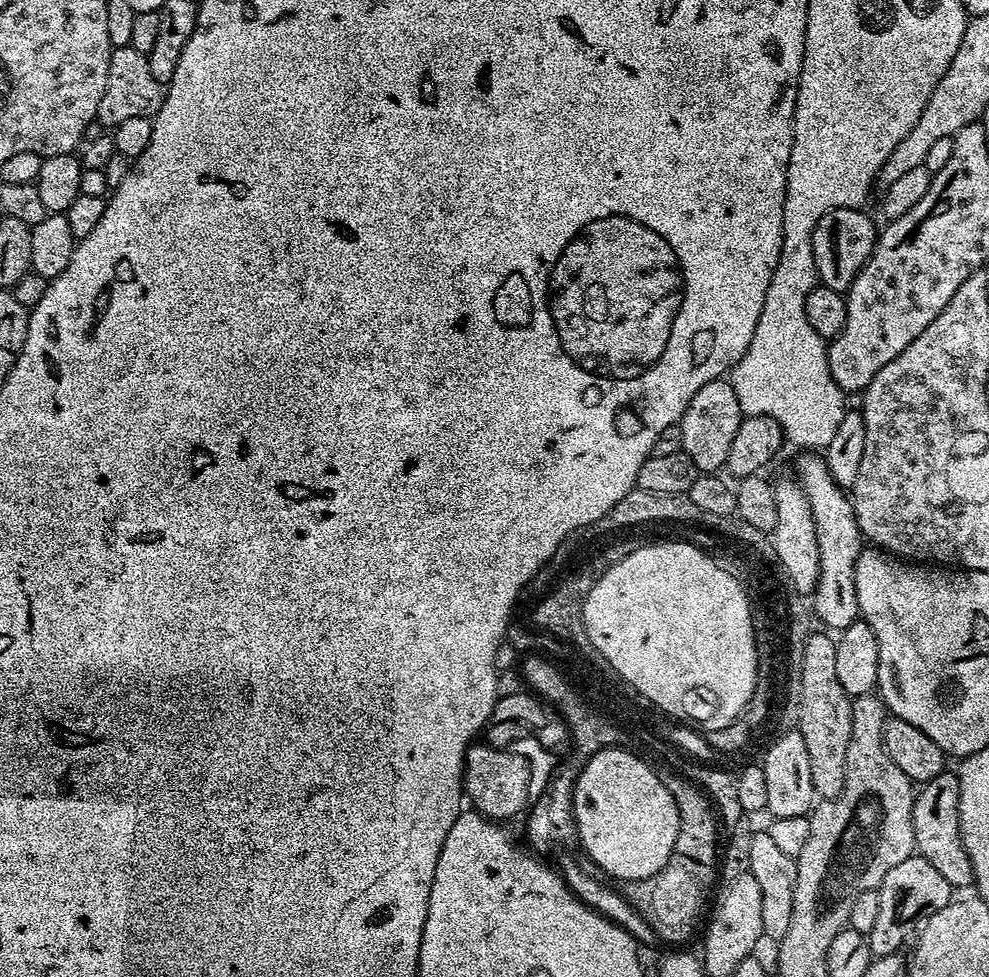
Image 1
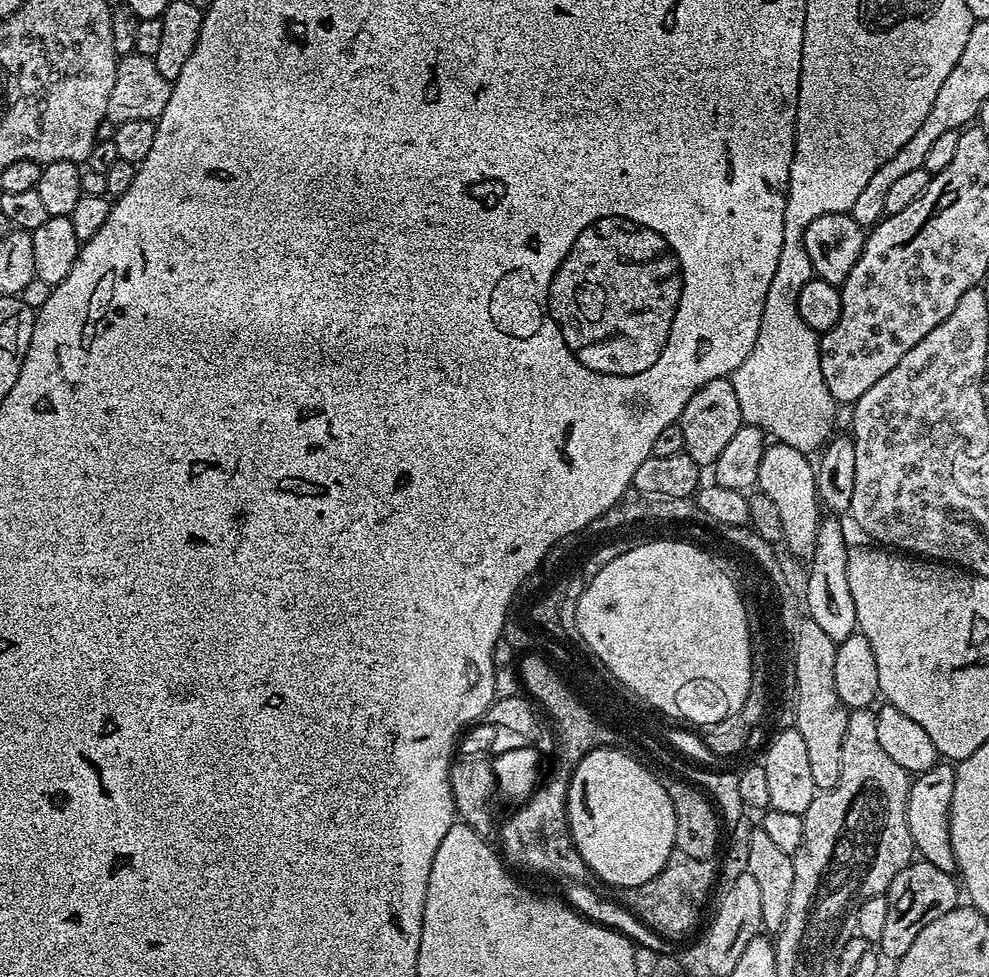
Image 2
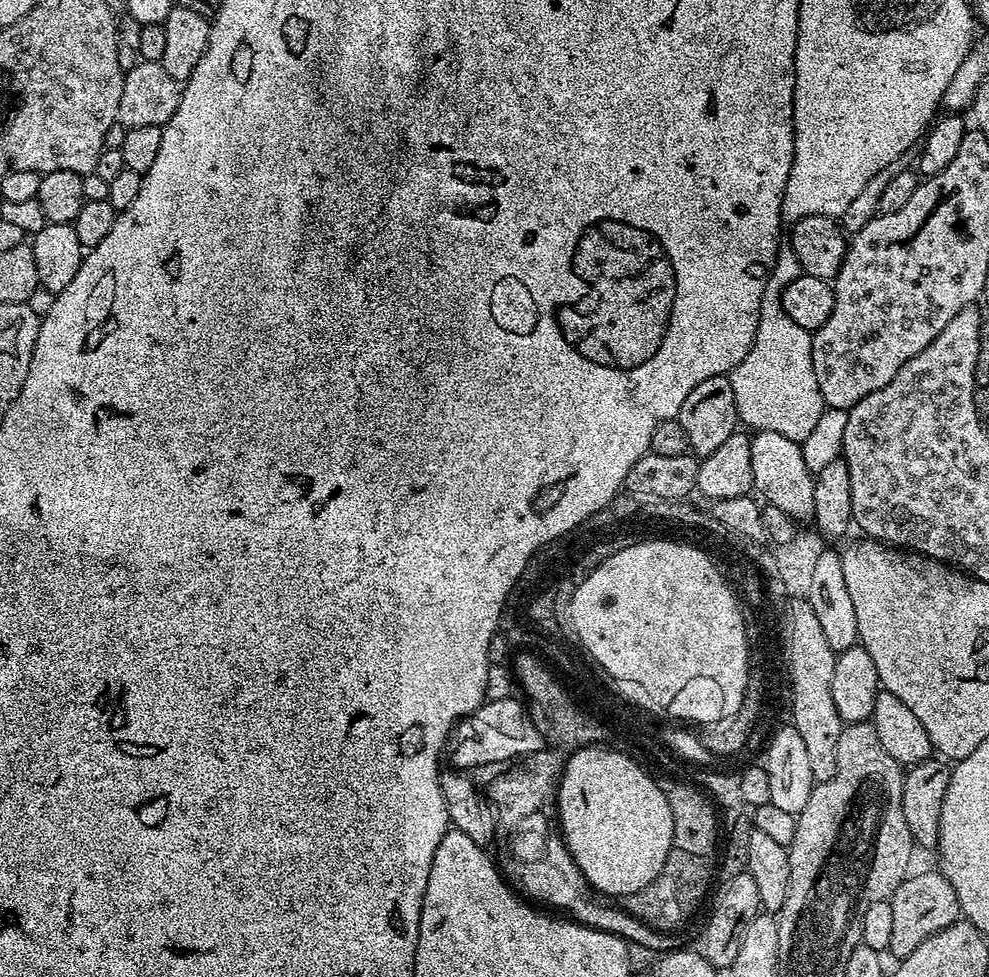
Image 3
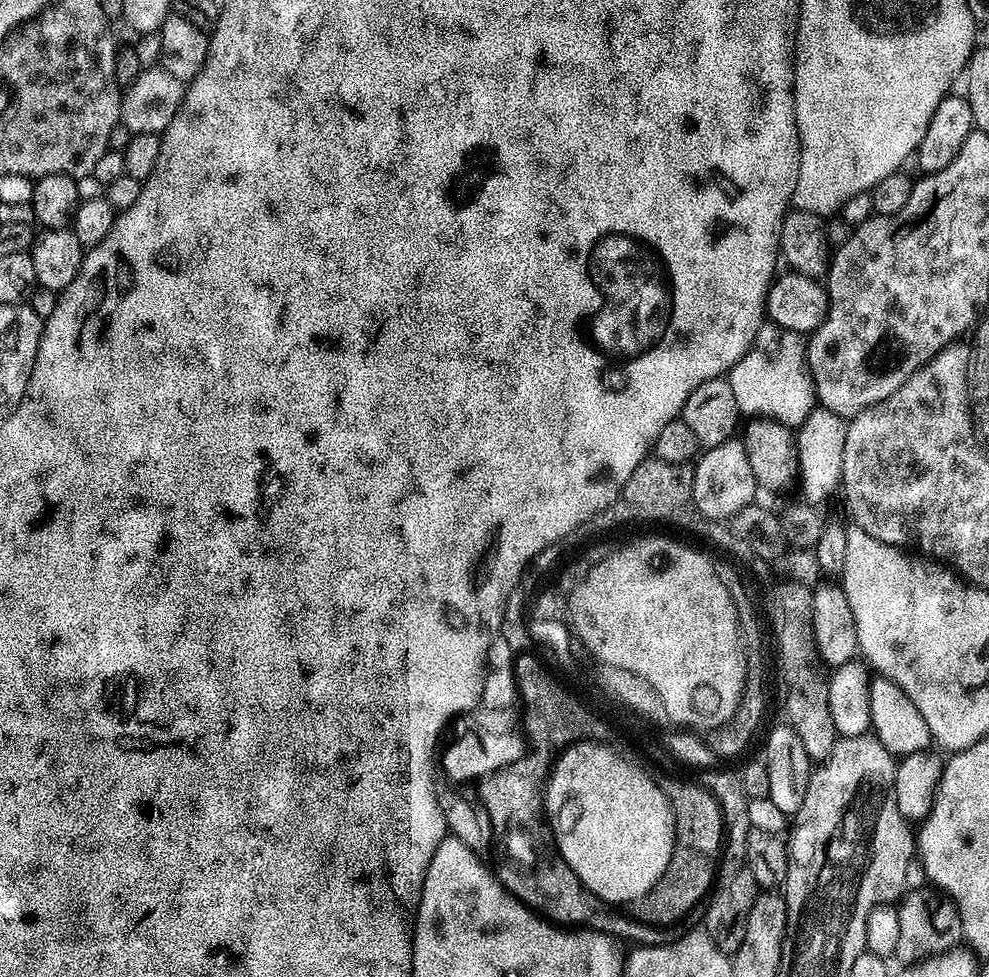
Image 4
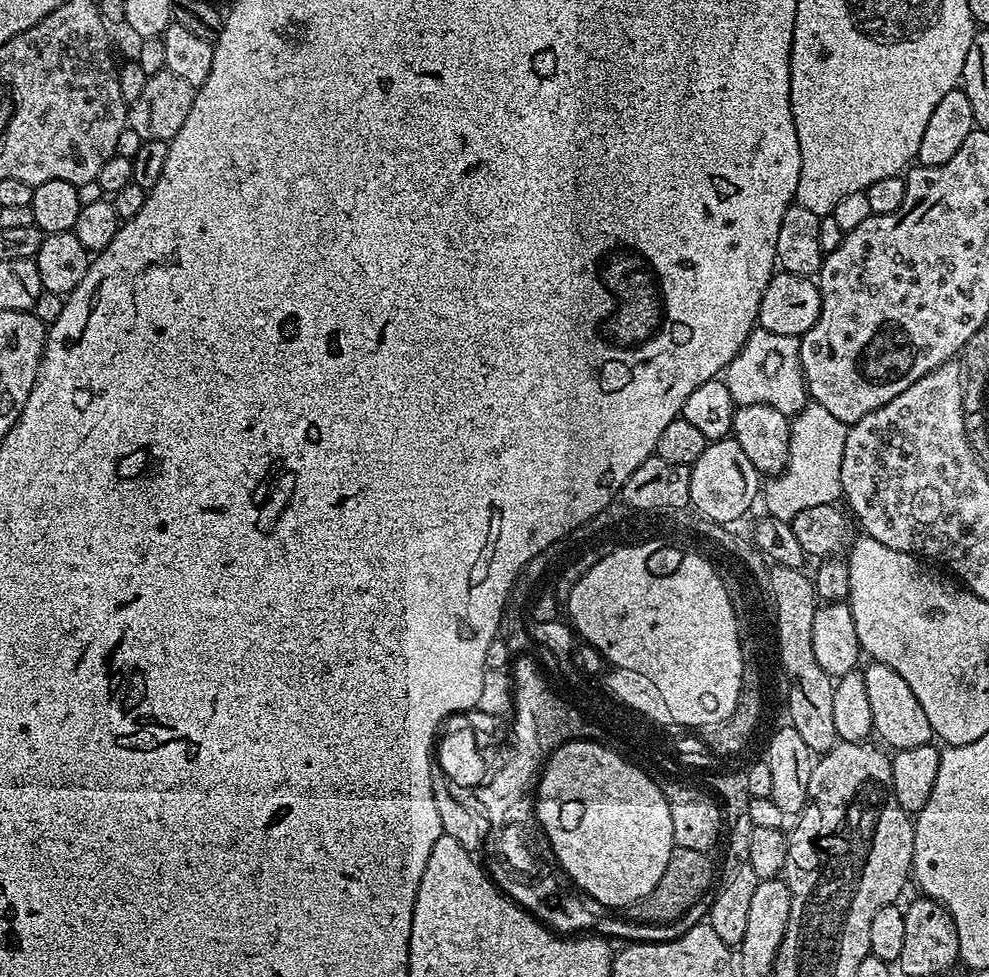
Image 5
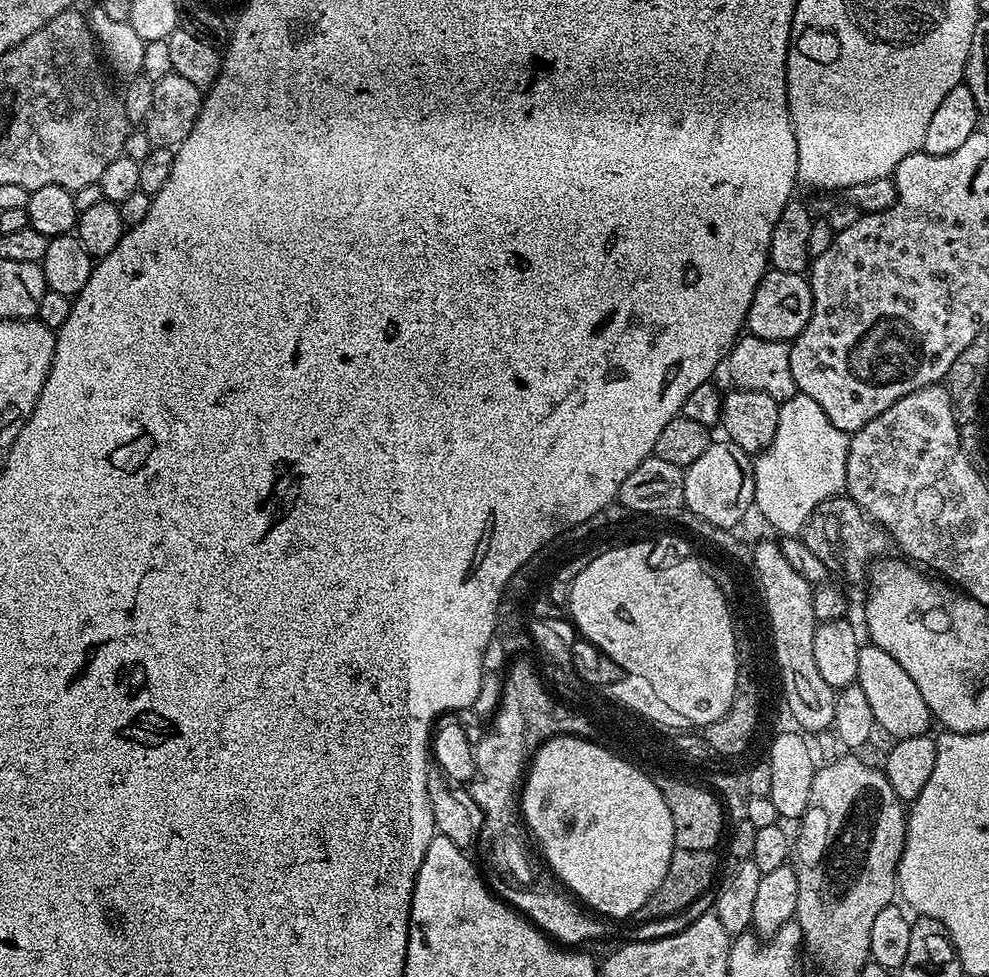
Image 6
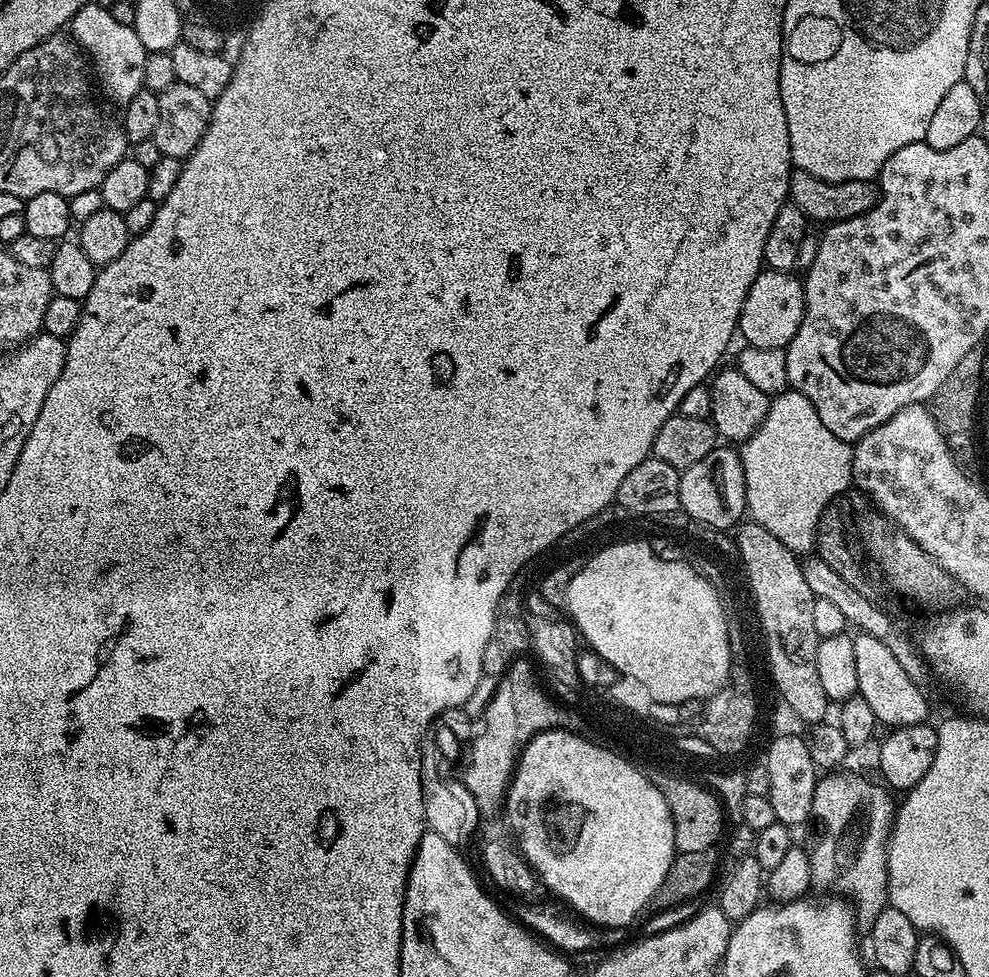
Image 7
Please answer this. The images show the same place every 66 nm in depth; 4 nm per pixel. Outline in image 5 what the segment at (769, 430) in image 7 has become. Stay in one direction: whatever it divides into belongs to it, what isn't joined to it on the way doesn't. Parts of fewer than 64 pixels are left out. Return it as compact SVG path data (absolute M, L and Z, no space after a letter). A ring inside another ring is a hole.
M809 402L805 404L804 409L791 421L790 427L792 433L790 434L790 446L788 447L788 465L784 471L779 473L775 478L769 479L762 488L762 504L766 507L767 515L776 516L779 520L791 522L791 520L798 515L802 510L806 510L810 506L818 506L819 504L836 504L841 499L842 493L840 490L840 475L842 474L842 450L846 450L846 434L849 430L849 425L843 424L838 418L834 418L834 414L830 414L830 410L826 410L826 406Z

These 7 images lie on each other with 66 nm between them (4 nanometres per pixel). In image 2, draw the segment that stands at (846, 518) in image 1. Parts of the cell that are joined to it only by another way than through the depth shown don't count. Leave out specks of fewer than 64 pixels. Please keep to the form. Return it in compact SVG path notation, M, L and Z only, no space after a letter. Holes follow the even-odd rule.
M824 518L820 521L816 549L810 558L812 569L808 572L808 585L802 594L803 603L808 603L807 619L818 622L824 633L830 634L834 641L850 638L857 631L854 597L850 594L850 581L846 578L846 562L850 544L844 541L844 532L836 518Z

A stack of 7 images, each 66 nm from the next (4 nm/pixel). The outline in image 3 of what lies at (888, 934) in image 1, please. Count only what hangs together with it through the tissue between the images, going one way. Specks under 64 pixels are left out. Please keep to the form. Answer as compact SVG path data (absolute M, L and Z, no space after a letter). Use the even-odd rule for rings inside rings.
M939 870L905 876L898 890L894 890L891 902L894 919L888 952L896 955L897 961L906 959L931 935L950 927L962 916L958 894L954 894L954 886L950 886L944 873Z

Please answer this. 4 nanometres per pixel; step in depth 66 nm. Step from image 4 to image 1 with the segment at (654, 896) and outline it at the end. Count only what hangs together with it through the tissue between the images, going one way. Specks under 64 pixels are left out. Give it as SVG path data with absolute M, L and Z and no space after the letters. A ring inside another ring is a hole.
M673 854L662 866L662 870L646 878L625 880L619 885L618 891L624 901L636 911L638 918L642 918L642 922L646 922L650 930L654 930L657 941L665 940L672 944L668 946L676 946L679 945L676 944L679 940L686 939L696 927L699 929L705 923L717 880L713 865Z

